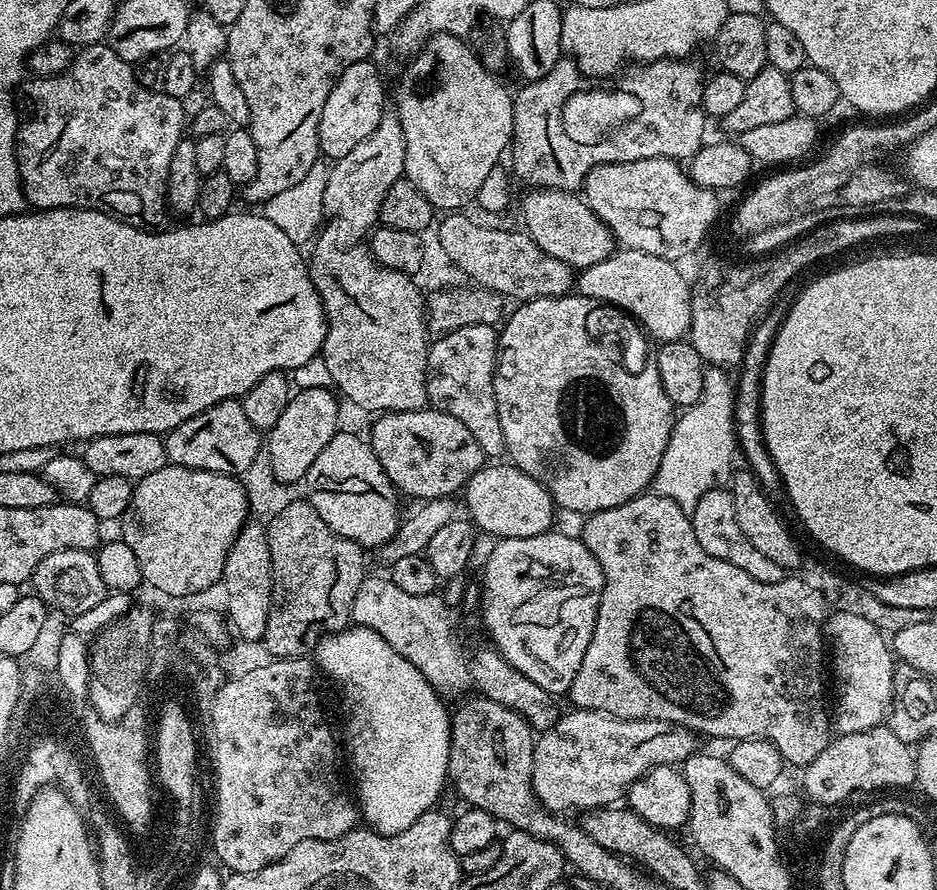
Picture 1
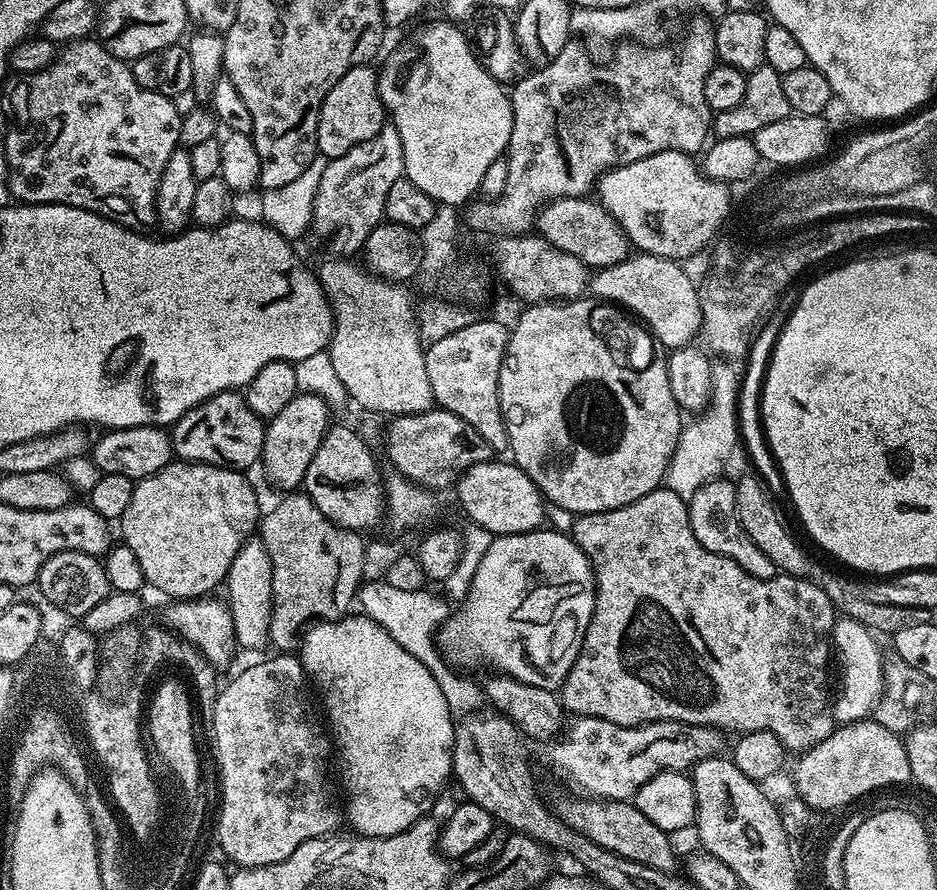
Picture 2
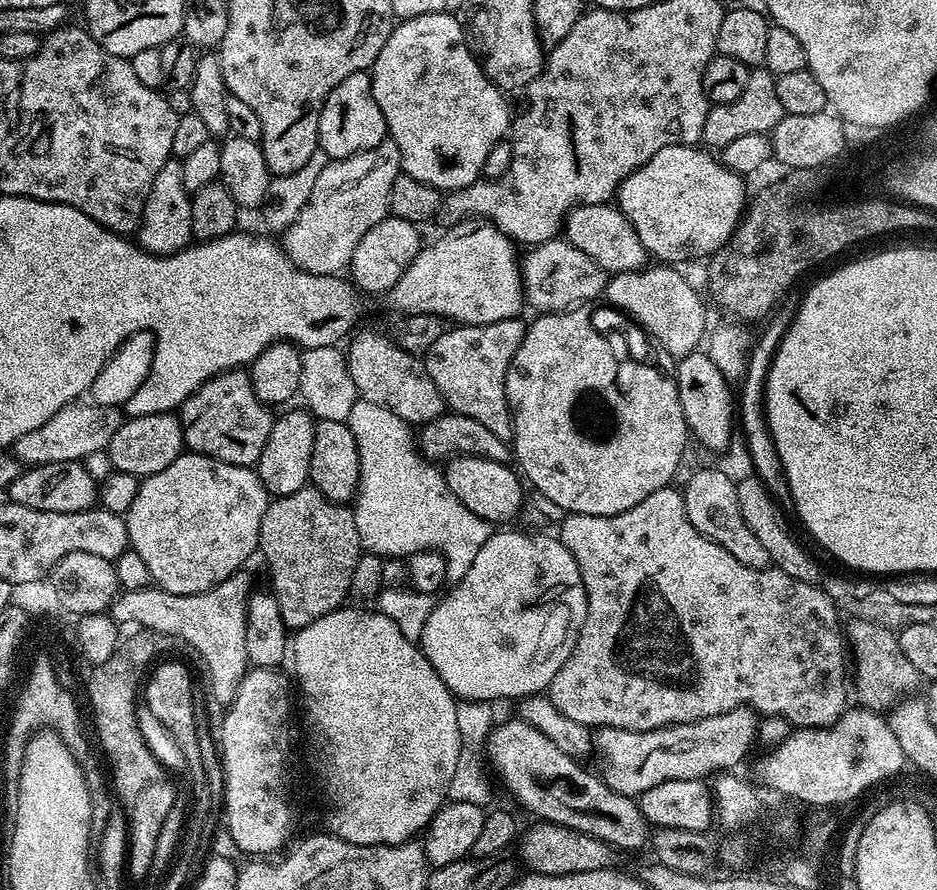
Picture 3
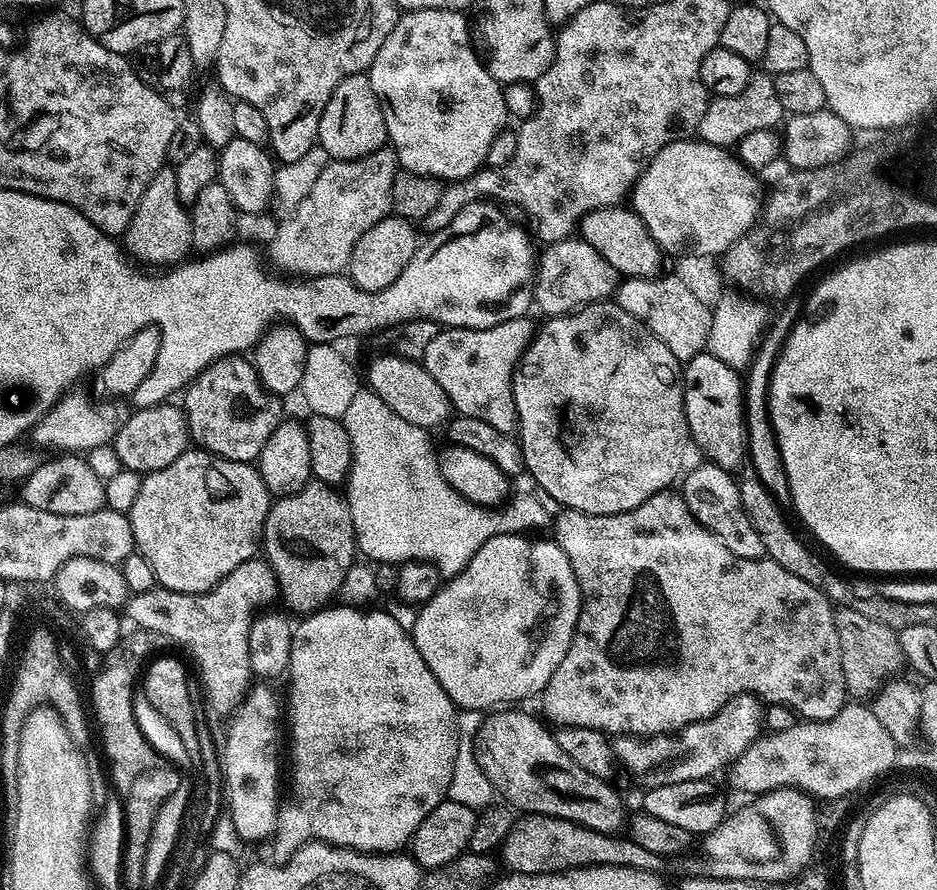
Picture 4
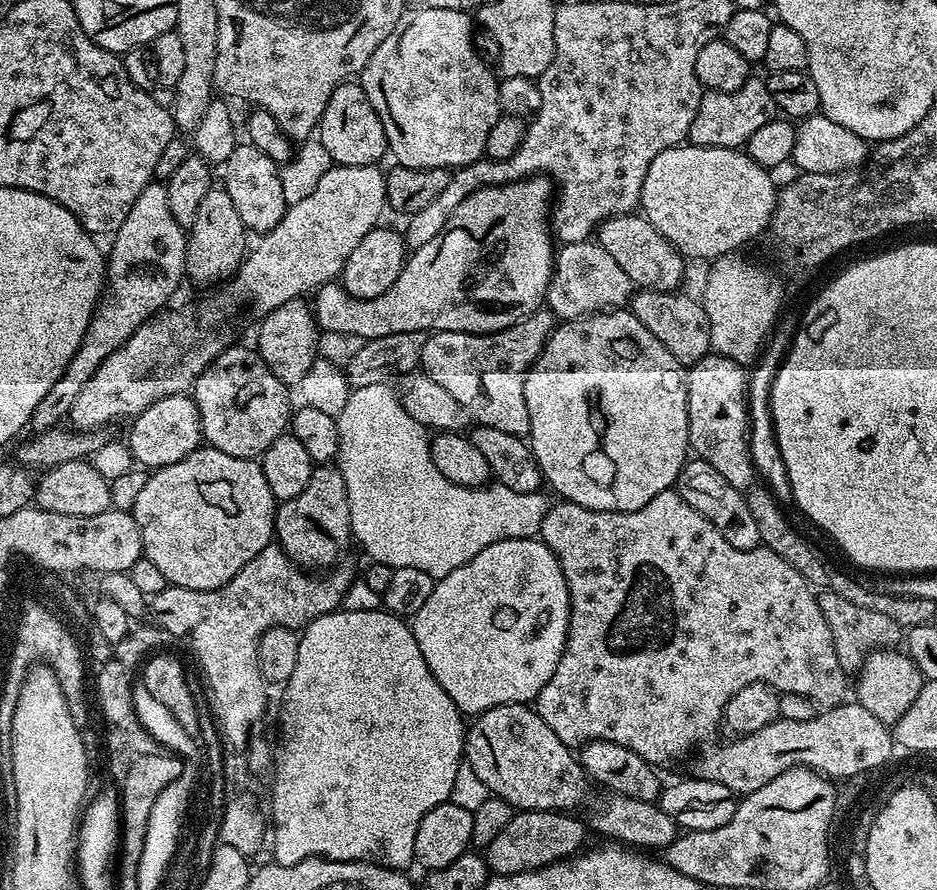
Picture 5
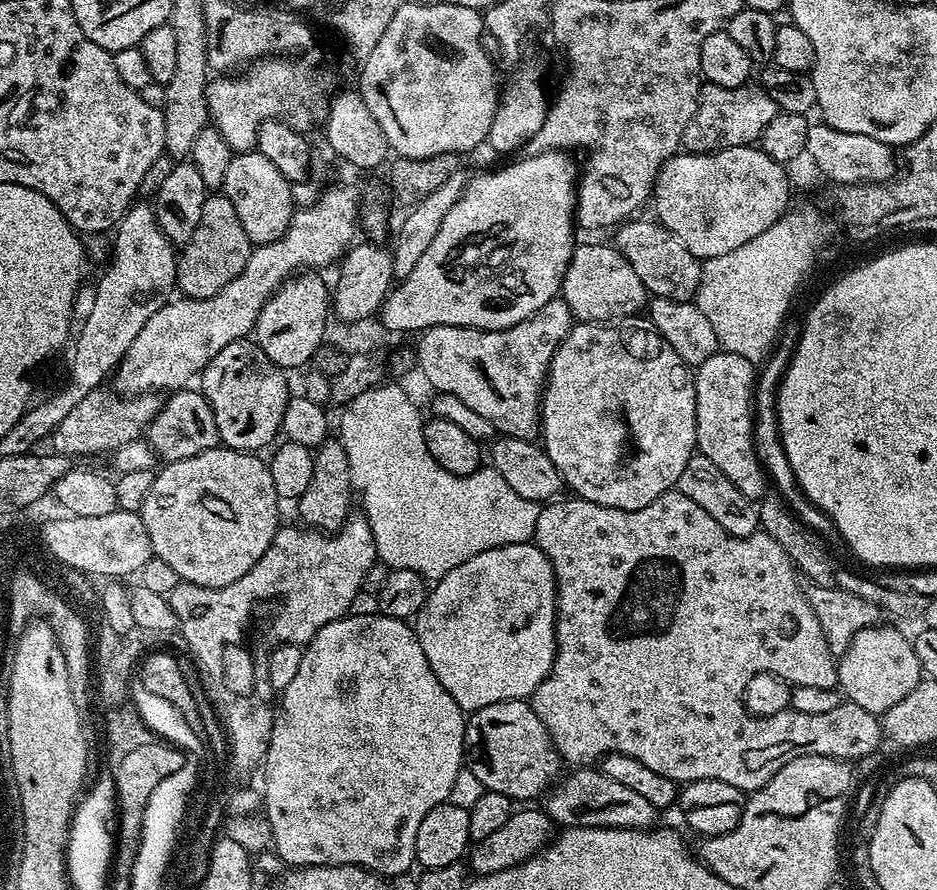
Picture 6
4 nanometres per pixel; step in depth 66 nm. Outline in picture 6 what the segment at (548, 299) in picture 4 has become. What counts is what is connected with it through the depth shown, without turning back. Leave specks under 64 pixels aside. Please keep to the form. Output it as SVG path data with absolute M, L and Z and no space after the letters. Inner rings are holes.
M611 243L573 247L562 298L580 322L624 322L645 311L650 295L630 262Z

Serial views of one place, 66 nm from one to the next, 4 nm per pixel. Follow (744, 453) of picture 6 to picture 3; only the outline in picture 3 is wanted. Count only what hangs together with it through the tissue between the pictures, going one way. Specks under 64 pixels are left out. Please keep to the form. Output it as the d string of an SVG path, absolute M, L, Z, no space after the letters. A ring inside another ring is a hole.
M697 350L689 356L679 357L674 368L678 398L682 402L682 414L688 423L691 435L704 448L712 452L720 452L732 440L732 420L734 424L734 400L732 404L732 388L728 377L714 366L707 351Z

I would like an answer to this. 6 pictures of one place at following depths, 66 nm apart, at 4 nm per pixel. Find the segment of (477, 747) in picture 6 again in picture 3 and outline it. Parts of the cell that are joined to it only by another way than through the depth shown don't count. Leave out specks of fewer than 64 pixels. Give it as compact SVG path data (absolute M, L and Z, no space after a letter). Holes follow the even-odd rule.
M513 718L513 720L504 720L500 725L498 724L489 731L486 741L488 760L492 763L493 770L500 775L501 782L508 787L509 794L526 811L533 812L541 821L561 824L574 831L580 831L582 834L593 836L612 845L615 849L640 848L643 844L645 847L649 843L649 833L647 831L644 833L645 818L640 813L639 803L633 797L615 792L595 771L594 773L587 772L580 765L583 763L579 759L567 756L565 752L558 750L558 746L554 746L554 742L550 742L550 738L542 734L542 730L534 730L534 726L530 726L524 720Z

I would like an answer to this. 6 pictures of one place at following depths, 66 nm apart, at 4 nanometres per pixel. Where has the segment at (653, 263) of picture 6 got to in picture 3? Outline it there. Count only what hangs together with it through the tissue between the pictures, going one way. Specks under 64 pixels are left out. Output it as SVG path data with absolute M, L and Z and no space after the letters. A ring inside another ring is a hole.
M609 203L586 204L569 212L565 220L564 238L576 249L594 258L608 274L639 271L647 265L650 258L634 225L619 207Z

